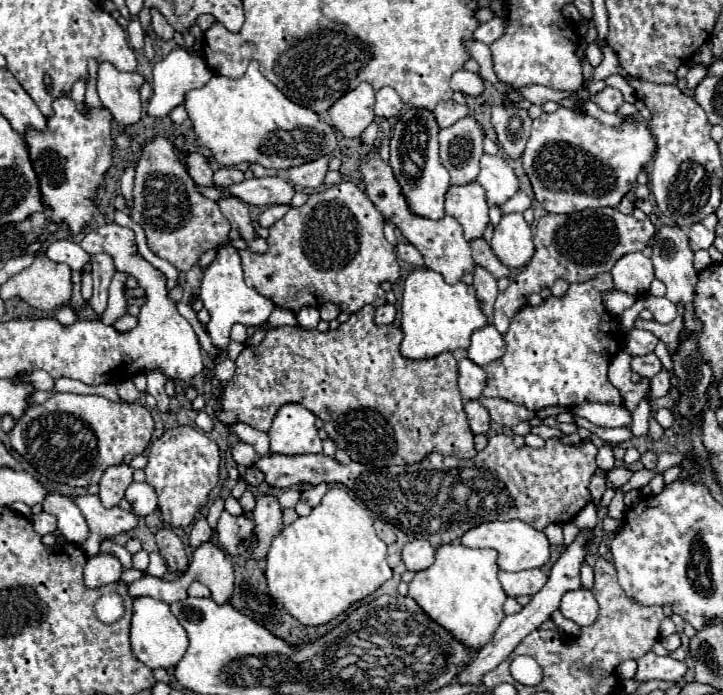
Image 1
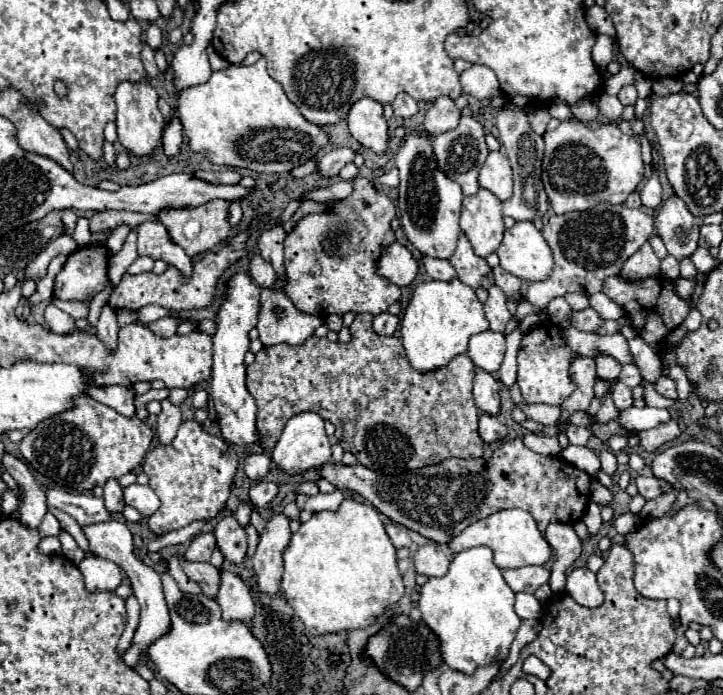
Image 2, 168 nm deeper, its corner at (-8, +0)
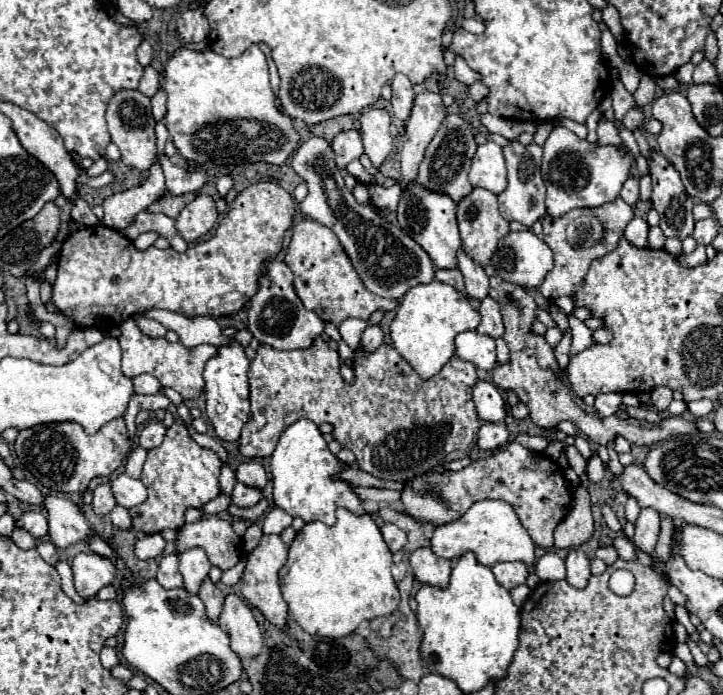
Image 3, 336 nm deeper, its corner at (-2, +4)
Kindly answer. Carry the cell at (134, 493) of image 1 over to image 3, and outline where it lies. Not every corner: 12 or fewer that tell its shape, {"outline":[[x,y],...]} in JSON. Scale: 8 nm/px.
{"outline":[[128,474],[110,480],[116,504],[124,508],[146,500],[146,488]]}

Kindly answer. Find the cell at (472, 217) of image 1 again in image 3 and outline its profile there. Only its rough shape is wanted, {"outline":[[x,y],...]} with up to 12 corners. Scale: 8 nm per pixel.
{"outline":[[474,188],[458,204],[464,252],[486,266],[510,232],[496,194]]}

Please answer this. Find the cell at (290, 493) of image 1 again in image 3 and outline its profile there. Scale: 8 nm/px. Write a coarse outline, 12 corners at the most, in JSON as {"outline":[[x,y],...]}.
{"outline":[[272,508],[262,524],[264,534],[280,534],[292,516]]}

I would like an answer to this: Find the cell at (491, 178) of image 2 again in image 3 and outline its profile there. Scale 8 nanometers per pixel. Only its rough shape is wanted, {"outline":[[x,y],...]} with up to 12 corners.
{"outline":[[478,146],[470,184],[500,194],[506,188],[502,148]]}

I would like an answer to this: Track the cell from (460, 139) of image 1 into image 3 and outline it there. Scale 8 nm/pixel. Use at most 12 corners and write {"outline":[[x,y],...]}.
{"outline":[[448,114],[426,148],[418,184],[456,204],[470,194],[476,142]]}

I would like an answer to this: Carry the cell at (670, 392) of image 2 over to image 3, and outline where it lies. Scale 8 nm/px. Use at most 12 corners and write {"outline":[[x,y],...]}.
{"outline":[[668,386],[650,392],[650,404],[664,412],[672,402]]}

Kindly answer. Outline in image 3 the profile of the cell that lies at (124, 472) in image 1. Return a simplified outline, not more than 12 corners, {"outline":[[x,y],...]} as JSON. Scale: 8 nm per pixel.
{"outline":[[100,484],[92,510],[98,516],[110,514],[116,506],[110,484]]}

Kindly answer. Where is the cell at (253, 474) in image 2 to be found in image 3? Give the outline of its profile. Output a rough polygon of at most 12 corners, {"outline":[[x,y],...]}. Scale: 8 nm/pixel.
{"outline":[[248,460],[236,470],[238,482],[262,490],[268,482],[258,460]]}

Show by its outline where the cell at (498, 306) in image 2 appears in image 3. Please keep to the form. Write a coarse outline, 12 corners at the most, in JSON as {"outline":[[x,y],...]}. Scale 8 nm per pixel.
{"outline":[[486,296],[480,306],[478,334],[504,334],[498,302]]}

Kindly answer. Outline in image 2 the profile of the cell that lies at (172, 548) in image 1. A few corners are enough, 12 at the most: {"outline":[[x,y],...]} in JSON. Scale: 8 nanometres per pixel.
{"outline":[[180,558],[184,574],[202,586],[214,598],[220,572],[210,562]]}

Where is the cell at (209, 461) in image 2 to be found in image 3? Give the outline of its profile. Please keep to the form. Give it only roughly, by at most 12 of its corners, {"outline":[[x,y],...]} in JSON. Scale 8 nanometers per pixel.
{"outline":[[176,422],[148,452],[132,528],[176,530],[220,494],[220,458]]}

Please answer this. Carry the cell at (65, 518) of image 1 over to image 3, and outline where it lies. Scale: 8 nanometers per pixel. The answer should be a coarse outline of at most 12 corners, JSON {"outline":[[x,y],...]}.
{"outline":[[104,647],[100,660],[104,668],[116,666],[118,654],[114,647]]}

